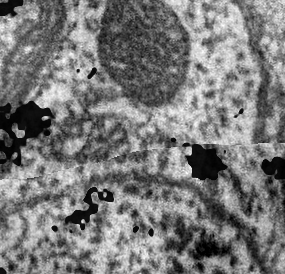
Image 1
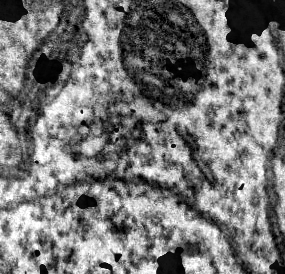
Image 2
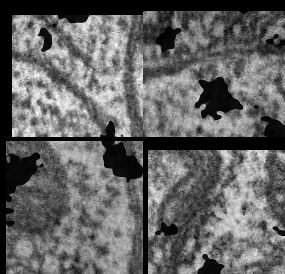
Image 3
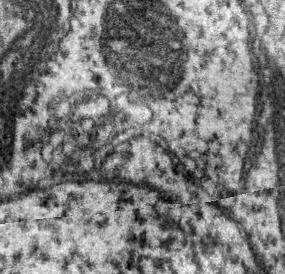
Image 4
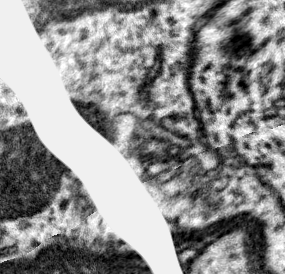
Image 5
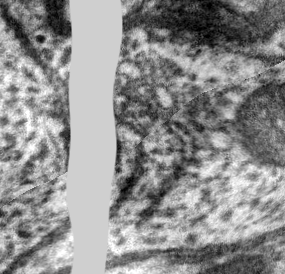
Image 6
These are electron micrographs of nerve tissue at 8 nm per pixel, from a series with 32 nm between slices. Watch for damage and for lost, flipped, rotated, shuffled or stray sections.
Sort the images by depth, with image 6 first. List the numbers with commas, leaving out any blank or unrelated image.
6, 3, 4, 5, 1, 2

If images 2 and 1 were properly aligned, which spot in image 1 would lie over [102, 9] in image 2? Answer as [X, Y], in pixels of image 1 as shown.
[83, 9]

